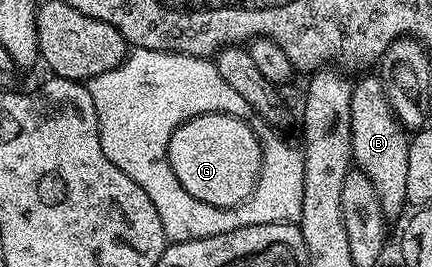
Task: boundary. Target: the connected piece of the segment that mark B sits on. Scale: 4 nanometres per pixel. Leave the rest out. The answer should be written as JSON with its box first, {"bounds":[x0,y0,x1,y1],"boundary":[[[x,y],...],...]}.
{"bounds":[350,77,410,216],"boundary":[[[379,77],[364,78],[353,85],[350,96],[350,136],[352,137],[352,161],[358,169],[370,176],[374,192],[378,192],[380,207],[385,215],[392,216],[405,209],[406,156],[410,134],[401,126],[388,103],[383,81]]]}

